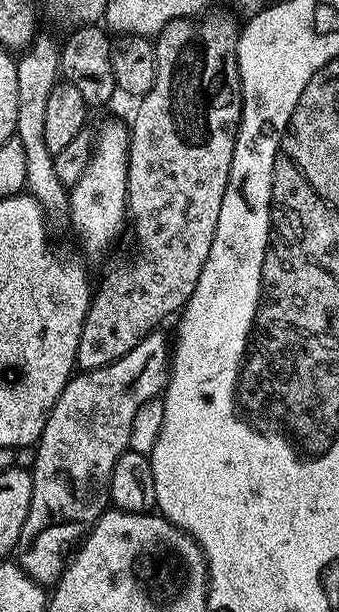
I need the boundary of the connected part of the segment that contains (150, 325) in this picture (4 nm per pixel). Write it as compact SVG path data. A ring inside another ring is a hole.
M215 19L203 31L203 52L199 59L194 59L189 52L183 51L187 42L191 39L191 31L187 27L176 26L172 35L163 33L158 36L155 56L157 57L157 77L153 89L149 89L147 95L138 100L139 108L135 111L135 120L129 123L129 148L127 150L127 206L130 220L135 221L135 233L139 237L139 243L147 252L139 259L139 264L132 271L123 271L112 279L107 279L94 292L91 308L87 310L87 319L81 329L81 341L77 345L76 364L83 369L94 369L104 367L107 363L116 363L125 353L134 349L142 339L150 335L152 331L160 326L162 319L167 319L171 314L182 312L183 307L193 297L197 289L197 281L201 277L201 269L205 269L205 261L209 257L209 249L213 249L213 237L217 233L217 217L221 217L221 201L225 197L225 189L229 181L229 169L233 165L233 149L235 138L239 132L239 122L243 112L243 86L239 80L239 63L235 60L235 47L237 44L237 26L231 19ZM211 67L215 74L215 91L207 92L207 75L203 70Z

